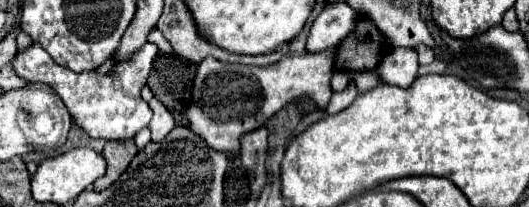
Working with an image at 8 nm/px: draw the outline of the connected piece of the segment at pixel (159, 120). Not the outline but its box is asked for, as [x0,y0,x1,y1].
[149,98,175,140]

